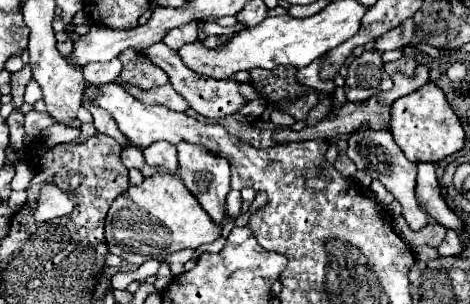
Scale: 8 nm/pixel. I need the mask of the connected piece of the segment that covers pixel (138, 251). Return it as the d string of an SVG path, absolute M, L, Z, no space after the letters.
M158 172L146 178L140 186L130 186L110 206L106 216L106 244L110 254L122 256L126 262L140 266L150 258L164 260L184 248L198 248L220 238L222 226L230 220L224 214L222 224L216 224L200 206L196 196L188 192L180 176Z

